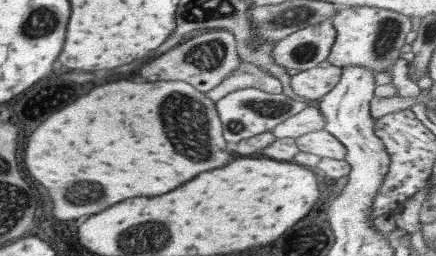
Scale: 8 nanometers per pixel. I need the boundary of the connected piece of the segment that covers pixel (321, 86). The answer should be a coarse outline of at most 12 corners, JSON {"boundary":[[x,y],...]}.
{"boundary":[[330,64],[292,72],[290,86],[314,101],[338,84],[341,67]]}

